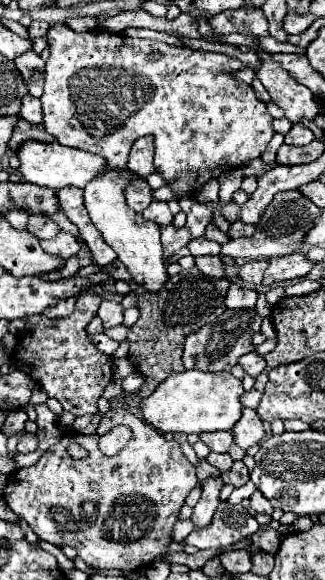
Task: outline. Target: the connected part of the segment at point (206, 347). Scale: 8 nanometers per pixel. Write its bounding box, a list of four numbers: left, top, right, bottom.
[183,310,263,372]

